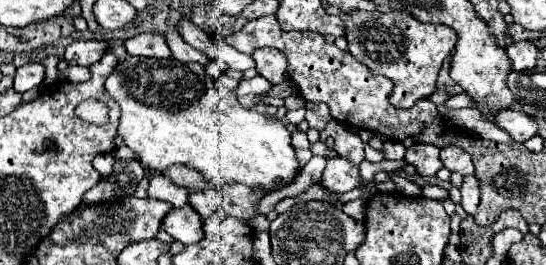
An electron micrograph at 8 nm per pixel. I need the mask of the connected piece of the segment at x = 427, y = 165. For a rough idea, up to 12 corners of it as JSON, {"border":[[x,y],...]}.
{"border":[[433,144],[407,148],[405,162],[421,176],[435,176],[443,168]]}

